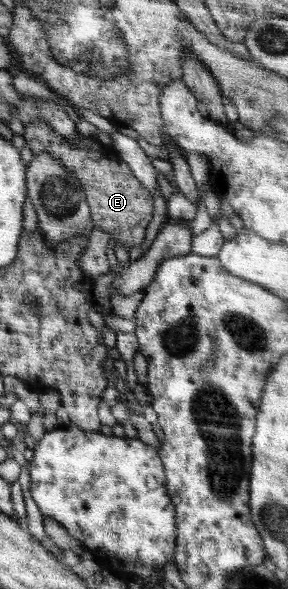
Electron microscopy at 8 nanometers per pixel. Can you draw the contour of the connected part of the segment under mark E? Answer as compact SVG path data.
M35 118L33 125L25 126L25 133L22 136L33 156L48 153L77 176L95 228L105 231L110 241L115 241L115 244L128 250L141 245L145 240L147 225L151 223L153 217L152 194L137 179L117 175L117 159L101 159L101 143L97 145L87 137L67 142L39 118Z

